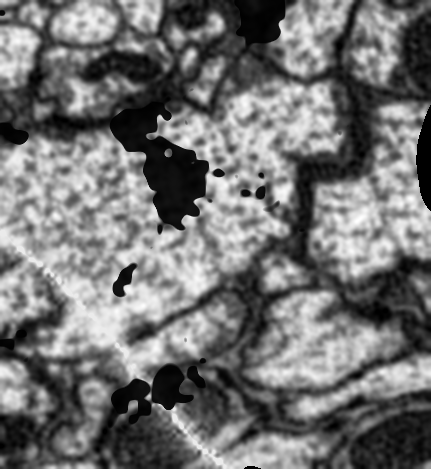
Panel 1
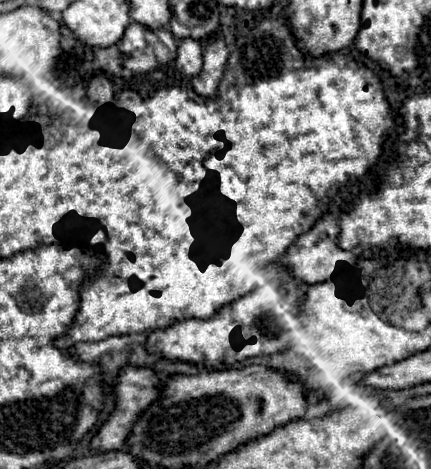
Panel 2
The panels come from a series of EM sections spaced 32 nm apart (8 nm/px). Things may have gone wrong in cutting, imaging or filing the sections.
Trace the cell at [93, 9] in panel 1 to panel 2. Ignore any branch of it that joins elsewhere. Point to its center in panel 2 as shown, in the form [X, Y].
[99, 19]

